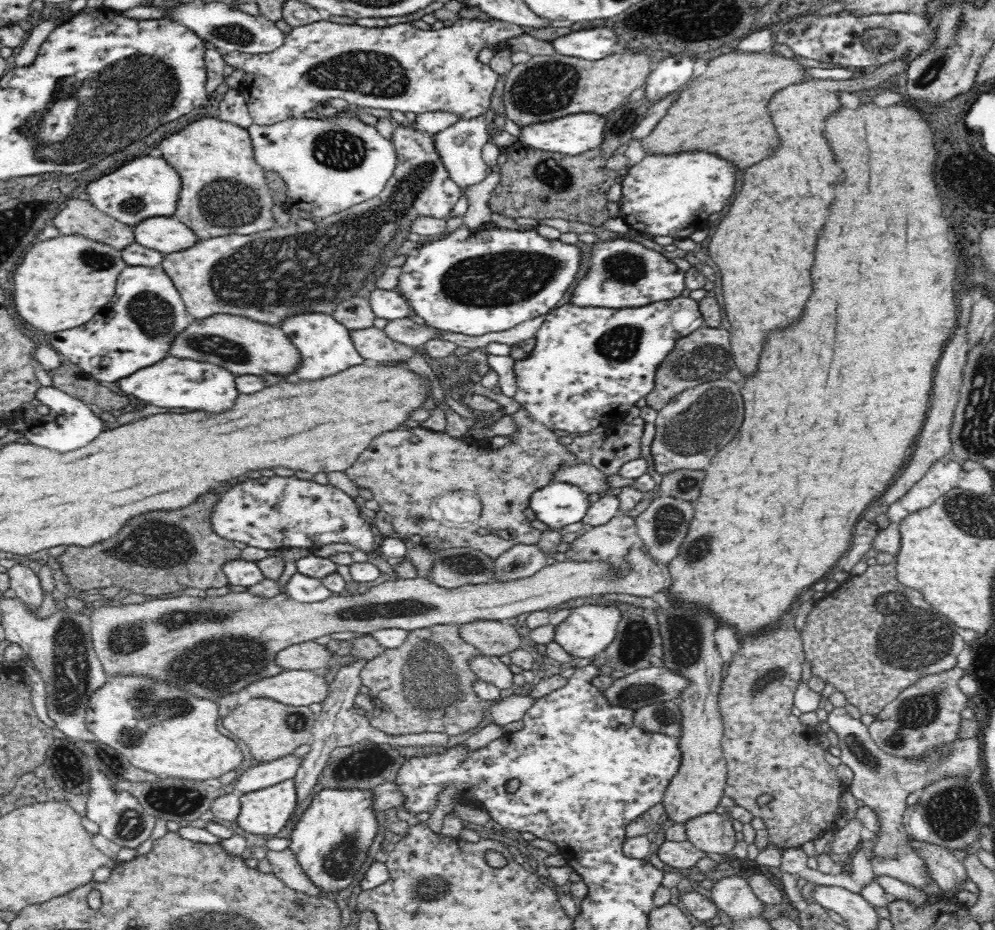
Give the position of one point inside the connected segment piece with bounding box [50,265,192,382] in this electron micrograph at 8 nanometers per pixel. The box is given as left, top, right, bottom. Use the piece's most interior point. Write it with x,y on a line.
134,330

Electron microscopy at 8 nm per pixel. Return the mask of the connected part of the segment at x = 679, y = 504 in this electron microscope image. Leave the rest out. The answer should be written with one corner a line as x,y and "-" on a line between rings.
662,494
654,496
654,500
648,508
633,518
637,526
637,535
640,537
641,545
647,550
647,554
656,564
662,567
667,566
670,560
674,560
678,556
680,544
685,539
693,516
694,507
692,502

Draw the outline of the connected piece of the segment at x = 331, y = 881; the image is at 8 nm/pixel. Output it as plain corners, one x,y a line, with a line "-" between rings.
324,788
313,793
311,803
291,832
289,849
296,855
308,878
322,891
335,893
354,882
354,876
362,868
368,848
378,832
374,811
370,788

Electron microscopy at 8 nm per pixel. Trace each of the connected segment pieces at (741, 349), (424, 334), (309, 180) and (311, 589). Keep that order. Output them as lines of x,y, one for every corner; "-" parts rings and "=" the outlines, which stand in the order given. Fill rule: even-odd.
904,52
902,58
888,61
881,64
879,67
865,71
861,77
848,80
820,80
820,78
812,78
812,80
800,82
800,84
796,84
796,86
786,86
784,90
780,90
780,92
776,92
776,94
772,96
772,102
768,102
768,110
770,110
770,114
772,114
772,122
774,122
776,132
778,132
778,136
780,136
782,142
780,142
780,146
774,150
772,156
764,158
764,160
758,162
756,166
750,166
750,168
746,168
746,170
742,172
742,186
740,186
740,190
734,194
734,200
732,200
732,204
730,204
730,210
724,214
724,218
722,218
720,224
718,224
718,228
715,228
716,232
714,232
714,236
710,238
710,246
708,246
710,256
712,256
712,260
718,264
720,274
722,274
722,296
724,296
726,316
728,316
728,322
730,322
729,341
732,342
732,354
734,354
736,366
742,370
742,374
748,376
748,374
756,372
758,358
760,358
760,354
762,354
762,346
764,346
762,340
766,338
766,334
768,334
770,330
774,330
774,328
784,328
784,326
792,324
796,318
800,318
800,314
802,314
802,310
804,310
804,304
806,304
808,296
812,294
810,268
812,268
812,262
814,262
814,246
816,246
816,238
818,238
818,234
820,234
822,228
824,228
824,222
826,222
826,218
828,218
828,206
830,206
830,202
832,202
832,198
834,198
834,192
832,192
832,186
834,186
834,184
832,184
832,182
842,178
842,172
840,172
838,166
834,164
834,154
832,154
832,150
830,150
830,146
826,144
826,138
824,138
824,134
822,134
824,124
826,124
826,122
824,122
826,116
830,116
832,112
836,112
836,110
840,108
838,92
840,92
840,90
848,90
848,92
855,93
857,91
864,92
864,90
867,91
867,89
874,88
885,80
905,71
909,64
909,59
909,56
905,56
=
408,317
389,320
383,331
388,338
392,338
413,348
421,347
425,342
437,338
442,332
442,330
437,330
427,324
420,325
414,323
=
358,117
289,118
268,126
252,123
247,130
252,139
256,163
264,172
276,171
286,184
287,208
291,209
296,202
308,202
314,204
316,210
322,210
320,217
345,212
378,196
386,182
391,180
398,163
394,144
385,140
376,127
366,125
=
299,572
291,576
282,592
298,602
320,602
333,596
332,591
324,586
321,578
304,576

